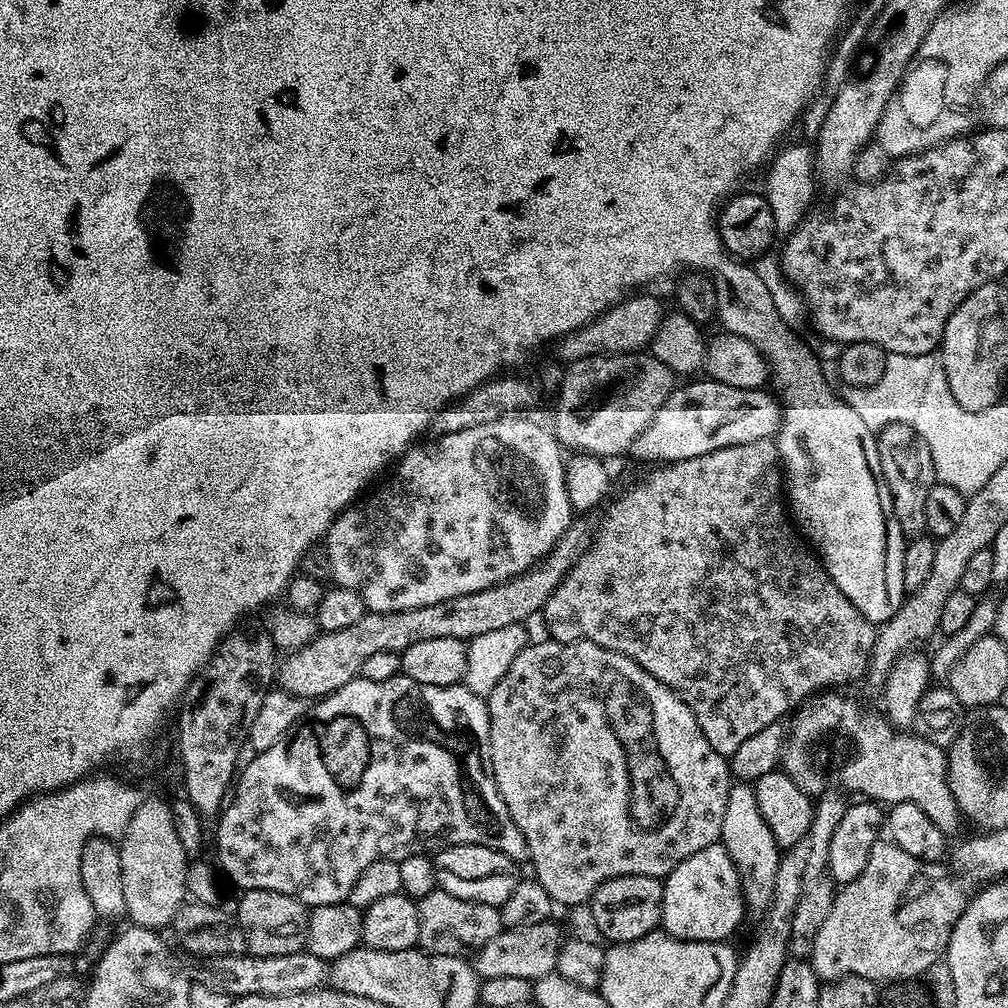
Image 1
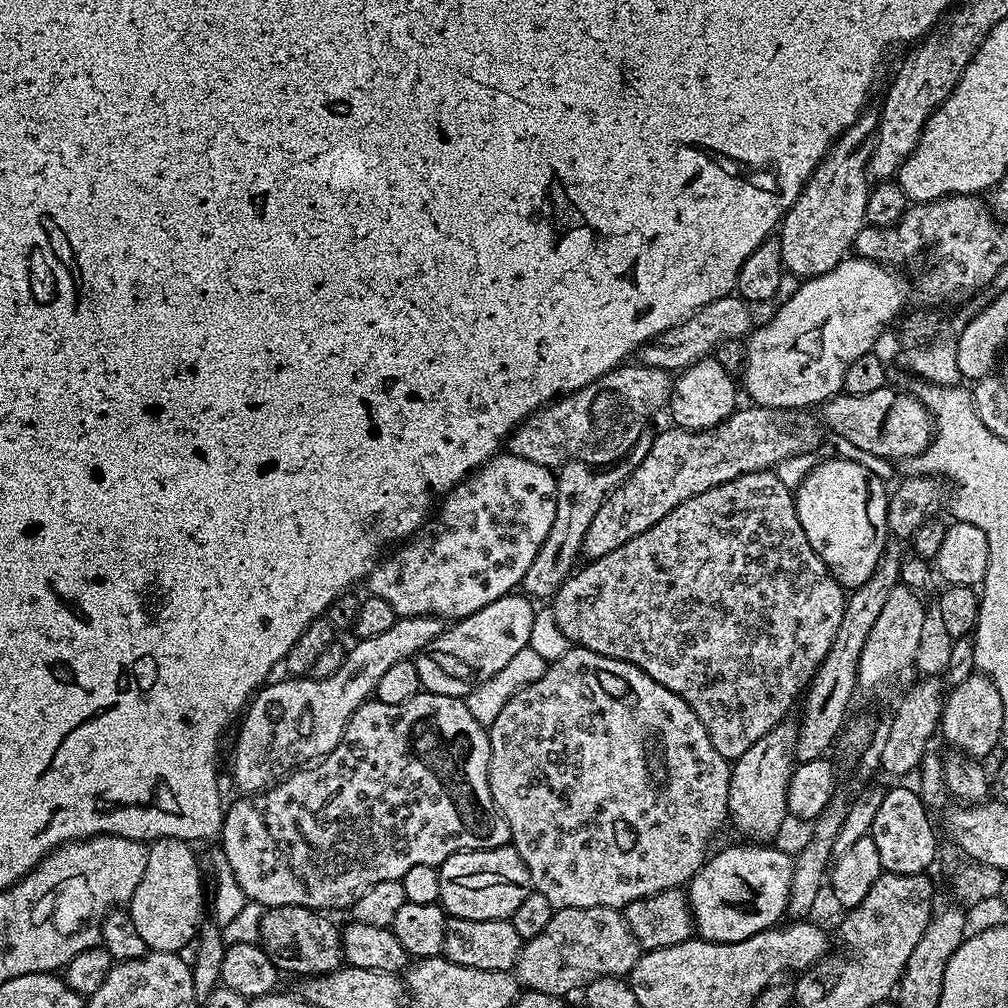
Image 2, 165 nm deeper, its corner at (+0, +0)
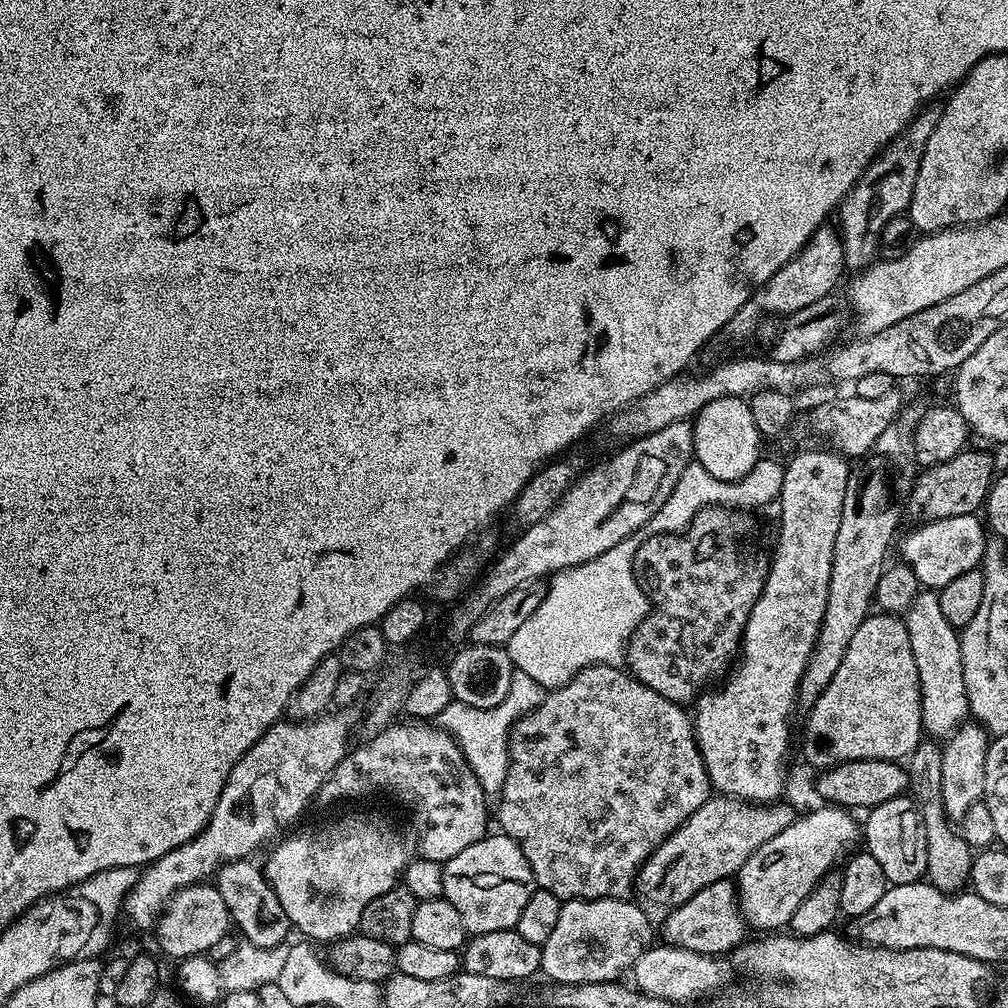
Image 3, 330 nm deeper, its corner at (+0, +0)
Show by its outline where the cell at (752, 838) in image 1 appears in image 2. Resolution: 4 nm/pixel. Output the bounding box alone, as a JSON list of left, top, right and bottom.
[728,723,797,842]

